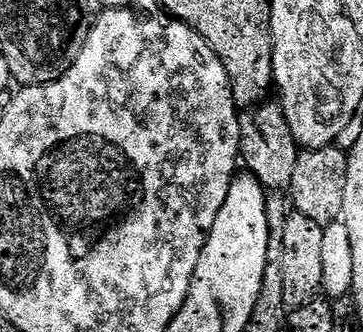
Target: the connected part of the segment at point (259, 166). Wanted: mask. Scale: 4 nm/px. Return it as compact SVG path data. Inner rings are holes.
M274 101L261 102L243 110L239 118L240 157L243 166L267 190L282 191L289 188L300 151L279 104Z

